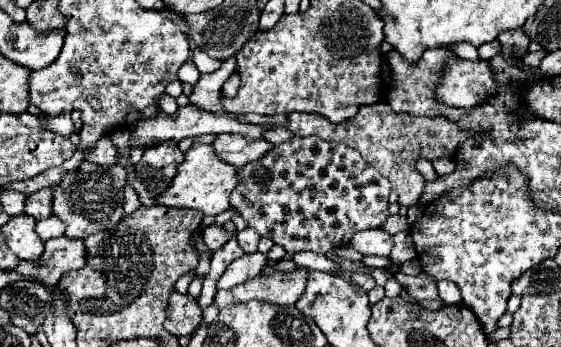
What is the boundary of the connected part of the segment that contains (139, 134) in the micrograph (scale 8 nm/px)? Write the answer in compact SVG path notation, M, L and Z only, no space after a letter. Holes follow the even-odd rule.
M195 105L179 107L173 115L159 113L159 115L151 115L151 117L149 119L139 119L139 123L133 127L131 139L129 139L129 147L149 149L149 147L157 147L157 145L161 145L165 141L181 141L185 137L199 137L199 135L207 135L207 133L213 133L213 135L239 133L239 135L247 135L251 139L261 139L263 133L269 129L269 127L239 123L233 115L213 115L213 113L207 113L207 111L203 111L203 109L195 107ZM151 117L157 117L157 119L151 119Z

